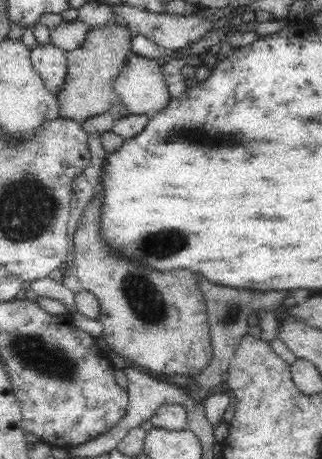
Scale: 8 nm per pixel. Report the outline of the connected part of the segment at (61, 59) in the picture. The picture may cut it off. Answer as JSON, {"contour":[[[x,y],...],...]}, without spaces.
{"contour":[[[50,43],[39,44],[38,47],[31,50],[30,56],[32,64],[42,77],[45,87],[51,93],[57,94],[67,73],[67,52]]]}

